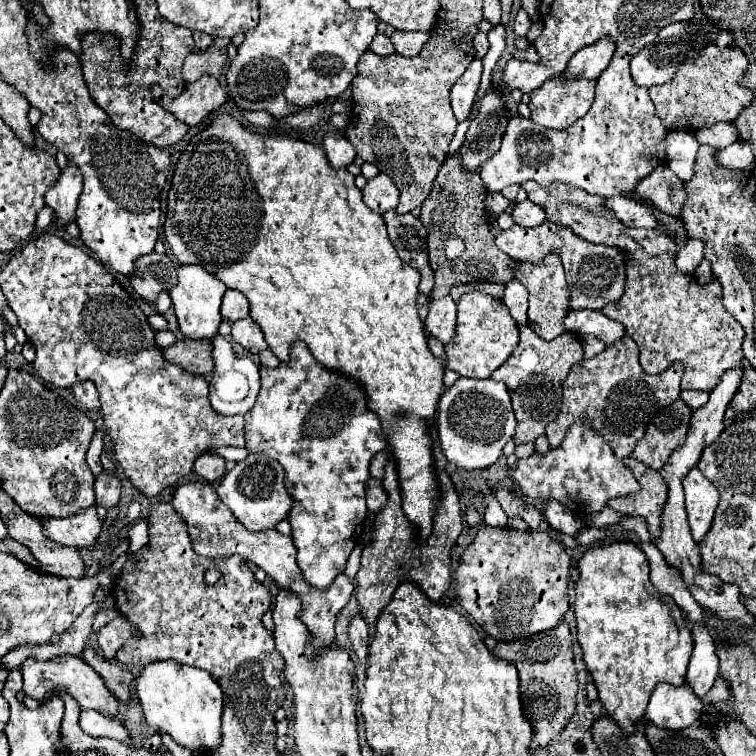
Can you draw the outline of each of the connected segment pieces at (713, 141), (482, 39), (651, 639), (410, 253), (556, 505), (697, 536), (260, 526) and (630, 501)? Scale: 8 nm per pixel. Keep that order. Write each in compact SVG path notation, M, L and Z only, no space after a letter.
M716 124L716 126L710 126L710 128L704 128L704 130L696 130L694 132L698 142L702 144L710 144L714 148L718 146L728 146L736 140L736 128L732 124Z
M478 32L476 38L474 38L474 50L476 50L476 56L478 56L478 58L484 58L486 52L488 52L488 48L490 48L490 44L488 44L486 34L484 34L484 32Z
M622 540L598 548L590 548L576 564L578 580L576 580L576 634L578 644L582 646L584 664L596 684L598 698L602 700L608 716L616 720L616 724L630 734L636 722L642 720L648 698L658 682L668 684L684 684L688 658L692 654L692 632L684 628L682 610L672 602L672 598L656 594L650 584L650 568L646 554L638 550L634 542Z
M388 210L384 216L388 236L398 250L398 256L414 266L420 274L420 294L430 294L434 286L434 274L428 264L428 248L426 248L426 226L414 214L398 214L396 210Z
M548 500L544 502L544 516L552 528L558 532L564 532L568 536L576 536L578 530L584 526L580 518L576 518L562 502L558 500Z
M692 468L684 476L682 486L686 494L686 512L688 512L688 522L692 528L692 538L700 542L710 530L714 510L720 500L718 490L698 468Z
M250 454L246 460L236 462L236 466L222 478L218 496L222 504L230 508L238 524L252 532L274 528L276 522L288 516L288 510L292 506L292 500L284 488L284 470L266 454Z
M632 456L624 458L624 464L632 470L634 478L638 480L638 484L642 488L636 494L608 500L608 506L614 508L616 512L622 512L628 516L636 514L636 516L646 518L646 522L650 526L652 542L656 542L656 538L660 536L660 510L666 502L666 490L668 490L666 482L660 476L660 472L644 466L642 462L636 462Z

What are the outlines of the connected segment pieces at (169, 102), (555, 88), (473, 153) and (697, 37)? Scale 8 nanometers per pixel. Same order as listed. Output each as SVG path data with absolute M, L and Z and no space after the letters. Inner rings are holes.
M202 76L200 80L188 84L186 90L174 100L164 96L158 86L154 86L154 96L158 102L164 102L178 120L186 124L200 124L210 112L218 110L228 100L226 88L220 86L220 82L212 76Z
M546 80L540 88L530 92L530 112L532 120L546 128L568 128L578 118L582 118L594 100L594 80Z
M494 82L486 90L486 94L474 102L474 110L476 114L470 120L470 128L458 152L462 168L468 172L478 172L480 166L498 152L504 130L510 120L506 116L508 110L504 94Z
M696 20L690 22L674 22L668 24L666 28L662 28L656 36L654 42L650 42L648 46L644 46L630 62L630 72L632 78L636 80L638 86L654 86L654 84L666 84L672 82L672 78L678 72L678 66L684 64L688 58L696 58L700 56L702 48L706 48L708 42L708 32L704 30L704 26Z

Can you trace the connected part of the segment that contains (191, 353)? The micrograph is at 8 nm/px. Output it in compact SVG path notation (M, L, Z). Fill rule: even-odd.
M180 340L172 344L170 348L164 348L164 356L182 366L184 370L192 374L208 376L214 370L214 358L212 358L212 342L210 340Z

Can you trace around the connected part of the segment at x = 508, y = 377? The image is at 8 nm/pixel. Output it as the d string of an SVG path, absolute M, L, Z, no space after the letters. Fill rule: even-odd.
M518 324L518 328L520 328L518 348L492 374L492 378L504 382L510 392L512 408L518 420L514 442L526 444L542 436L546 424L550 424L558 416L560 398L562 398L562 382L570 374L570 368L584 358L584 354L582 354L582 338L576 332L564 332L562 336L548 342L536 336L528 324Z

